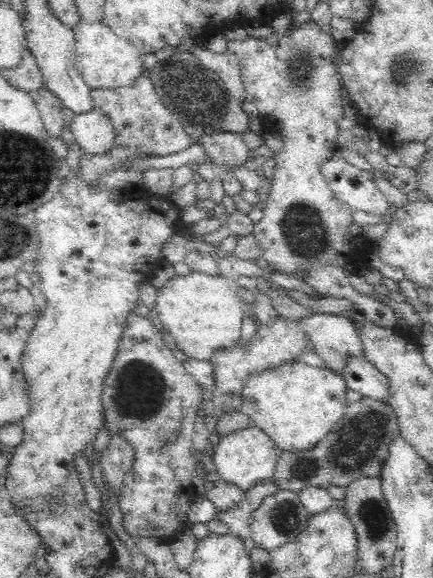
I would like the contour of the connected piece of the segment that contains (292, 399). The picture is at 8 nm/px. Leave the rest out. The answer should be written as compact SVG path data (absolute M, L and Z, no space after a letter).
M303 362L286 363L245 379L240 411L250 416L252 425L262 429L280 451L305 451L324 440L346 413L346 388L346 380L341 374Z

